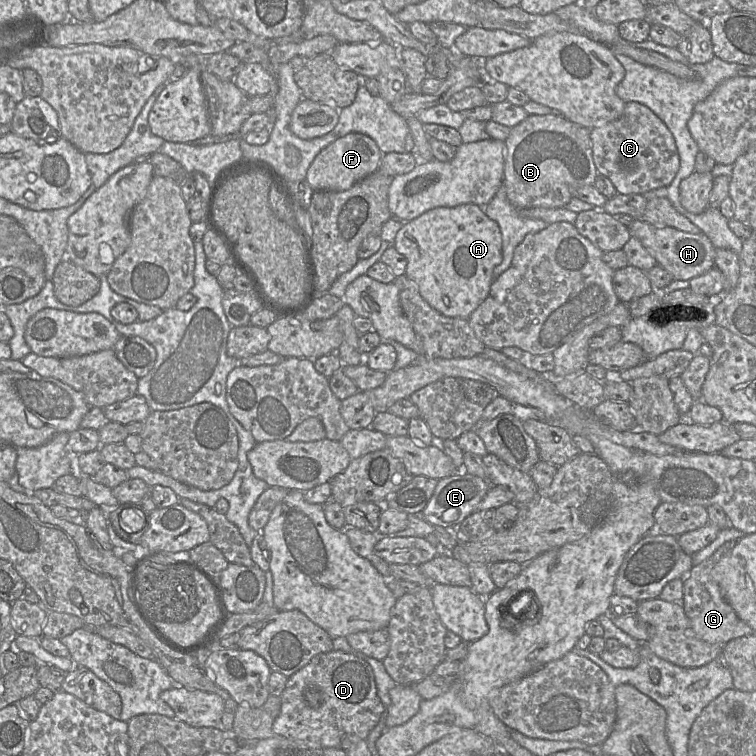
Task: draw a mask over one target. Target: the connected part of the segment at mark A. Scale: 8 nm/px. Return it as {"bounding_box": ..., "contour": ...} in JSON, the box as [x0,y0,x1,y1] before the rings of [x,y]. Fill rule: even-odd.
{"bounding_box":[393,204,503,319],"contour":[[[475,204],[426,211],[403,224],[393,246],[407,259],[406,276],[418,285],[423,299],[445,316],[464,319],[487,298],[493,270],[503,259],[498,224]]]}

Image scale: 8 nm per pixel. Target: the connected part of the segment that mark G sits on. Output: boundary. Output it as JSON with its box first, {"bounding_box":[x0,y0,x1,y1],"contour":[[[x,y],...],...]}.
{"bounding_box":[680,541,754,645],"contour":[[[729,541],[723,544],[708,559],[694,565],[683,579],[683,598],[680,603],[689,619],[693,636],[711,644],[725,645],[733,639],[754,633],[753,629],[737,616],[712,578],[714,566],[736,543],[737,541]]]}

